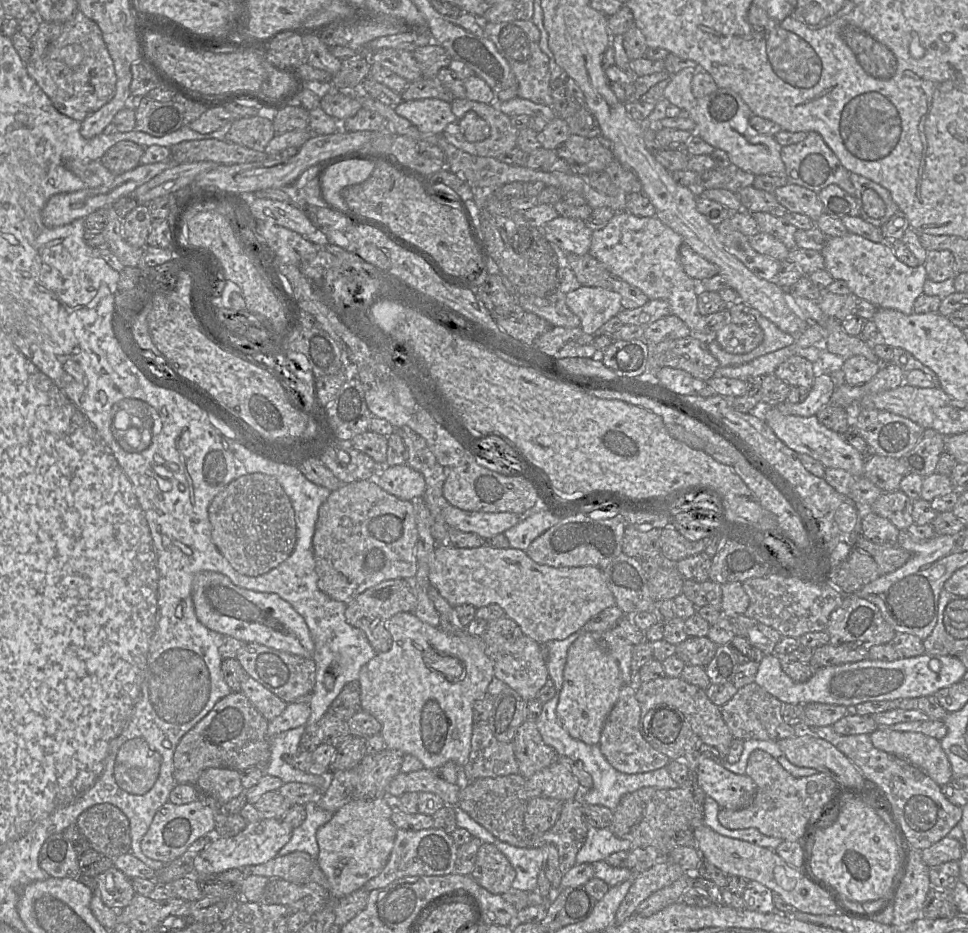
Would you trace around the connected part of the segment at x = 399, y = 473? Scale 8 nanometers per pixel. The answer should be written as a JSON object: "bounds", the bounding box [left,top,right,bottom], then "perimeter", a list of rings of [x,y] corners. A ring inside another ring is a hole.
{"bounds":[368,464,426,500],"perimeter":[[[408,464],[385,465],[368,480],[376,482],[385,491],[403,500],[422,499],[426,490],[424,476]]]}

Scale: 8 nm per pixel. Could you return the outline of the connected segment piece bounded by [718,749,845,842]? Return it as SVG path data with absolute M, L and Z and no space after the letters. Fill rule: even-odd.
M754 750L748 759L746 775L753 779L757 793L750 805L739 810L721 808L720 824L730 830L756 828L762 834L783 841L800 841L807 828L825 820L837 796L845 791L828 774L818 772L806 777L794 777L767 752Z

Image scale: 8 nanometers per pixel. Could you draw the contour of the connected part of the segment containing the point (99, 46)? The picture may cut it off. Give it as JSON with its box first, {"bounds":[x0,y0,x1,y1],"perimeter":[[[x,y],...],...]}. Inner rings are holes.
{"bounds":[27,11,117,122],"perimeter":[[[81,11],[64,22],[40,21],[31,43],[27,72],[60,113],[82,122],[114,96],[117,78],[102,32]]]}

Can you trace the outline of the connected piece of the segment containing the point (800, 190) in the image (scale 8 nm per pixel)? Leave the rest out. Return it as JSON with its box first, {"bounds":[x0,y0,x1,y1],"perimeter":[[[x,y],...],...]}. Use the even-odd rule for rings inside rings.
{"bounds":[773,183,824,222],"perimeter":[[[787,183],[773,194],[787,211],[806,215],[814,222],[824,213],[818,194],[802,186]]]}

